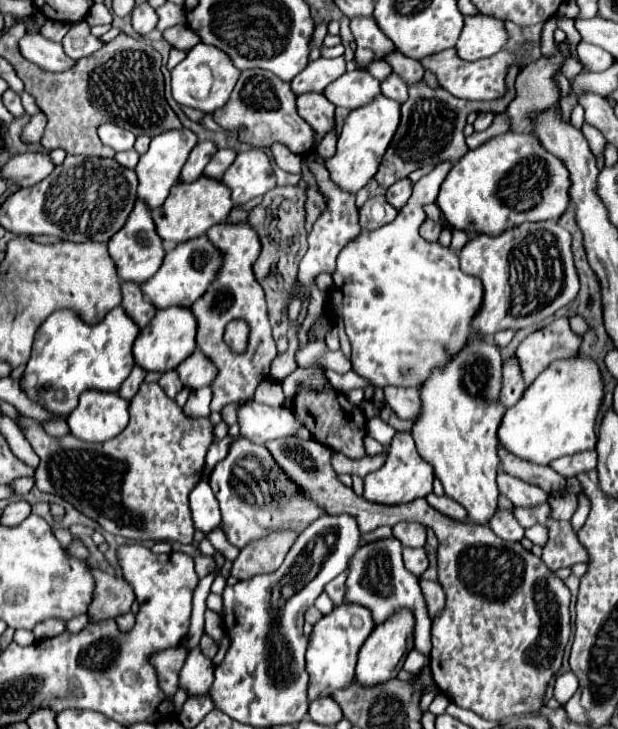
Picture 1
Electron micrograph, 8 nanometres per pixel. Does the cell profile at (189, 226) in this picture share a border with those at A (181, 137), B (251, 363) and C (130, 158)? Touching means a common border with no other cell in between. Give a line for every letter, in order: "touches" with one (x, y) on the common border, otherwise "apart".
A: touches (165, 197)
B: touches (213, 225)
C: apart

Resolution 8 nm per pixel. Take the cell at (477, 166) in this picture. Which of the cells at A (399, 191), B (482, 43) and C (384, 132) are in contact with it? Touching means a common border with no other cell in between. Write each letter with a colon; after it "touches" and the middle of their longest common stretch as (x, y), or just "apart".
A: apart
B: apart
C: apart

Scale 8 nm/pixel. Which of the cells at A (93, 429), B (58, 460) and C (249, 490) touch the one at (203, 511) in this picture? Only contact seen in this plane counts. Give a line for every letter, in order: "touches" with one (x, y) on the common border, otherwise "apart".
A: apart
B: touches (189, 505)
C: touches (215, 498)

